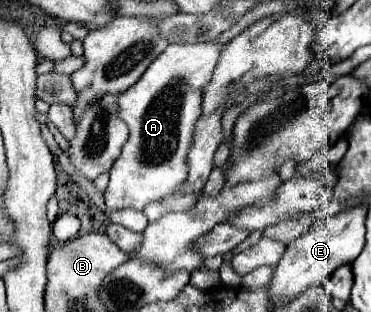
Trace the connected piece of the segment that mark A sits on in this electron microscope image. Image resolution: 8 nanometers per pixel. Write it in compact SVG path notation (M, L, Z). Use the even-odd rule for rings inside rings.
M195 43L195 45L169 45L141 75L141 79L123 91L117 99L117 115L129 125L129 139L115 165L111 167L105 205L109 209L137 209L143 211L151 201L175 193L187 181L187 153L193 145L195 121L201 117L201 89L213 75L213 67L221 53L221 45Z

